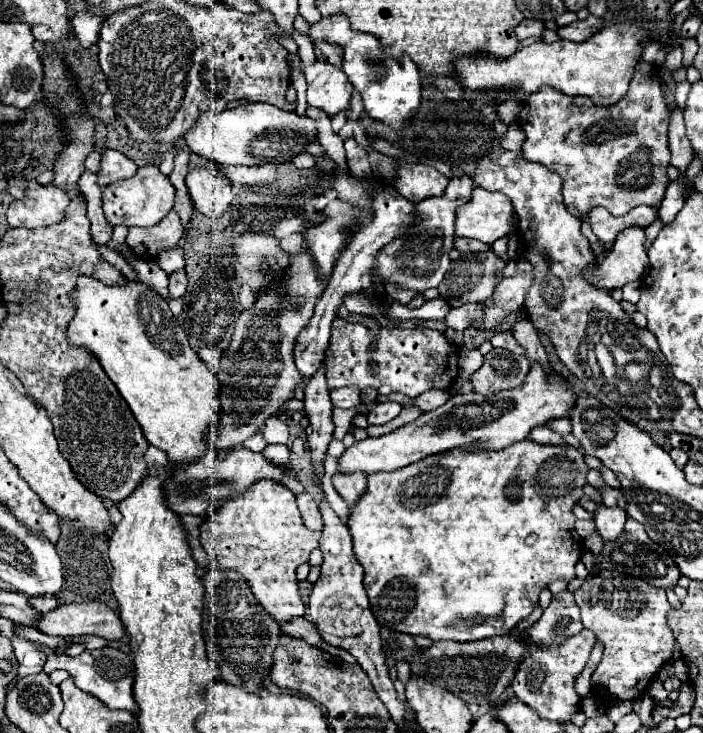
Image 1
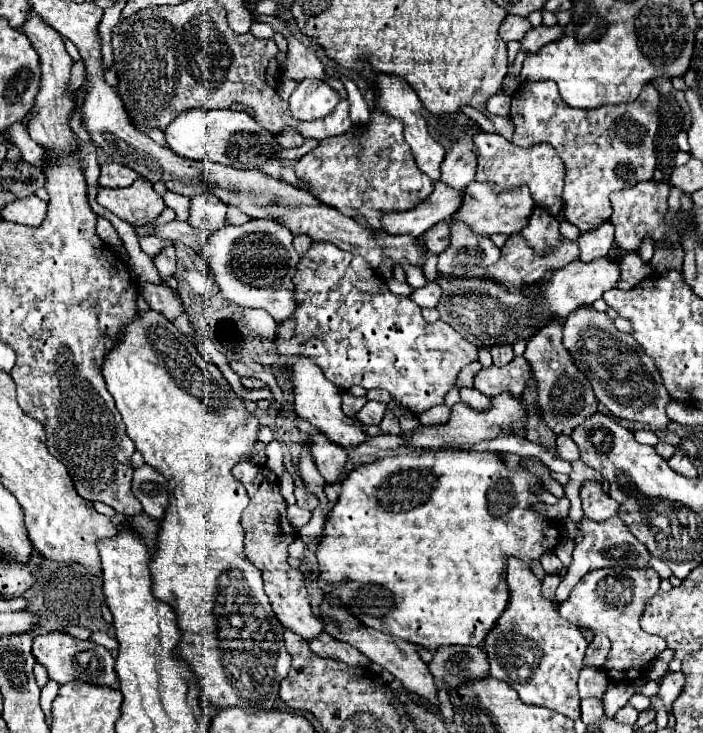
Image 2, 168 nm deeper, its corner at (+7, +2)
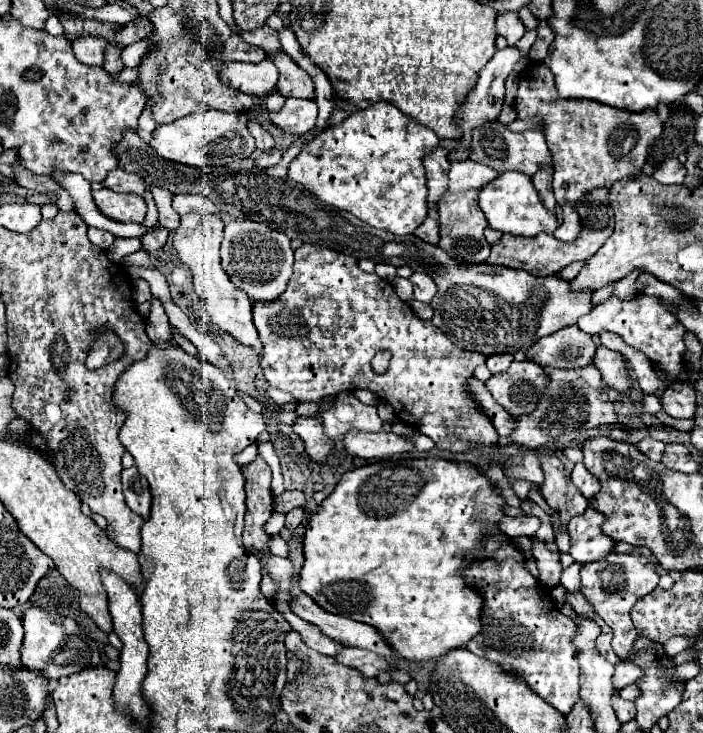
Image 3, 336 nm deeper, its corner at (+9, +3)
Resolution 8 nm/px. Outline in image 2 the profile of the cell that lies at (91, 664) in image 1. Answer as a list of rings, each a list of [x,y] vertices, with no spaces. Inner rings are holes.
[[[60,631],[48,633],[48,635],[38,635],[34,637],[32,643],[32,655],[46,667],[48,677],[62,683],[70,683],[70,681],[84,681],[84,683],[92,683],[92,685],[102,685],[102,687],[118,687],[118,675],[114,669],[114,657],[110,655],[108,649],[90,643],[90,641],[82,641],[70,635],[64,635]]]

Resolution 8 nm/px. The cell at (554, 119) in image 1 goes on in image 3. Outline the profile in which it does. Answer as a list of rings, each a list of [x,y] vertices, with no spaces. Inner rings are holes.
[[[542,62],[528,64],[528,68],[520,74],[514,108],[518,112],[518,118],[542,116],[546,120],[544,134],[546,134],[548,148],[552,152],[552,162],[554,162],[554,184],[552,184],[552,188],[554,188],[558,204],[564,210],[564,222],[552,234],[560,242],[572,242],[576,238],[576,234],[580,232],[580,218],[574,210],[574,204],[598,186],[612,186],[616,180],[638,176],[642,172],[644,162],[646,162],[650,144],[662,134],[662,122],[658,120],[658,114],[654,110],[644,110],[644,112],[636,114],[636,112],[618,110],[618,108],[600,104],[596,100],[578,100],[578,98],[564,98],[564,100],[560,98],[560,100],[554,102],[554,76],[552,76],[552,72],[546,70],[546,66]]]

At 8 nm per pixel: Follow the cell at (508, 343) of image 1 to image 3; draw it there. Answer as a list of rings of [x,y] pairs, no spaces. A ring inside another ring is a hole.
[[[494,354],[494,356],[488,356],[486,366],[492,374],[498,374],[498,372],[506,372],[510,368],[512,360],[514,360],[512,354]]]

